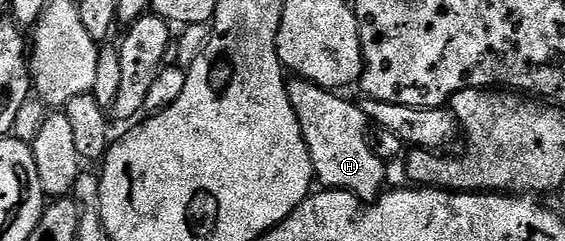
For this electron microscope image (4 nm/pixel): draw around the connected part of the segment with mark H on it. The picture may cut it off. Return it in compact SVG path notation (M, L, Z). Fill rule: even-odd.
M308 79L287 80L290 105L298 117L302 137L308 146L312 173L321 188L349 191L365 203L375 203L385 190L385 160L379 159L370 145L370 120L359 102L343 99L343 94L320 87Z

